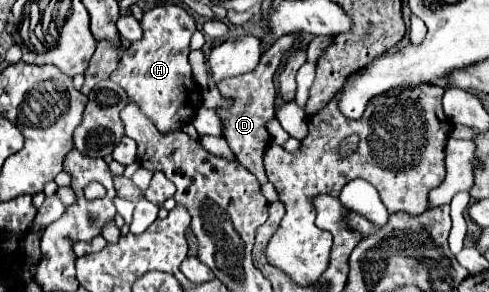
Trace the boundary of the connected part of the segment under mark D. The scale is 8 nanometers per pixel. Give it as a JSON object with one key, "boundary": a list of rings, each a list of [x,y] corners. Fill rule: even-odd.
{"boundary":[[[264,28],[264,36],[262,36],[262,44],[270,44],[268,50],[262,54],[262,60],[260,64],[248,72],[248,74],[242,74],[242,76],[232,76],[232,78],[226,78],[218,84],[218,90],[224,94],[224,96],[232,96],[234,98],[234,106],[230,110],[218,110],[220,112],[220,118],[222,118],[222,124],[224,124],[224,138],[228,140],[232,152],[236,154],[238,162],[248,168],[260,184],[266,184],[266,170],[264,170],[264,164],[262,164],[262,156],[266,152],[266,146],[270,142],[270,134],[268,134],[268,128],[266,124],[274,118],[274,112],[276,112],[276,96],[278,96],[278,88],[274,84],[274,76],[276,76],[276,70],[278,66],[282,64],[282,58],[284,54],[292,52],[294,48],[298,48],[300,44],[300,36],[298,32],[292,32],[292,34],[286,34],[286,36],[280,36],[276,38],[274,42],[270,42],[270,28]]]}

